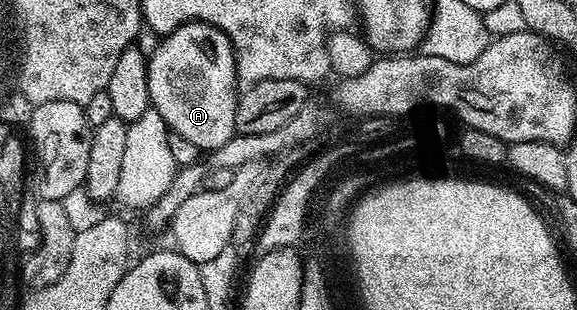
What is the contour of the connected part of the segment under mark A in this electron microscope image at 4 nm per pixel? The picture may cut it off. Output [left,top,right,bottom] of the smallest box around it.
[146,21,240,152]

